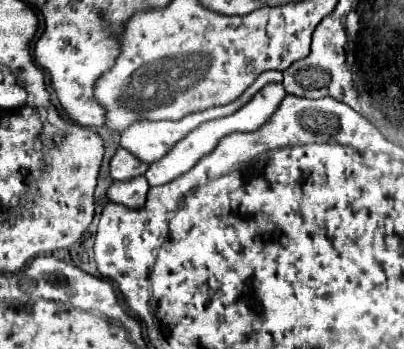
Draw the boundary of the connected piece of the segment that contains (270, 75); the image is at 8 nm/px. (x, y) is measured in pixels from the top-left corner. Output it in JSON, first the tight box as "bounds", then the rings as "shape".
{"bounds":[120,70,282,164],"shape":[[[268,70],[268,72],[264,72],[264,74],[260,74],[258,78],[256,78],[256,82],[238,98],[238,100],[234,100],[234,102],[230,102],[230,104],[226,104],[226,106],[216,106],[216,108],[208,108],[208,110],[202,110],[202,112],[194,112],[194,114],[188,114],[188,116],[184,116],[182,120],[176,120],[176,122],[150,122],[150,120],[140,120],[140,122],[134,122],[132,126],[128,126],[128,130],[124,130],[122,132],[122,140],[120,140],[120,146],[122,148],[128,148],[130,150],[130,154],[136,154],[136,158],[140,158],[142,162],[146,162],[146,164],[152,164],[152,162],[156,162],[156,160],[160,160],[178,140],[182,140],[188,132],[192,132],[194,128],[198,128],[200,124],[204,124],[204,122],[208,122],[208,120],[216,120],[216,118],[222,118],[222,116],[230,116],[232,112],[236,112],[236,110],[240,110],[246,102],[250,102],[252,100],[252,96],[260,90],[260,88],[264,88],[266,84],[270,84],[270,82],[282,82],[282,72],[274,72],[274,70]]]}

